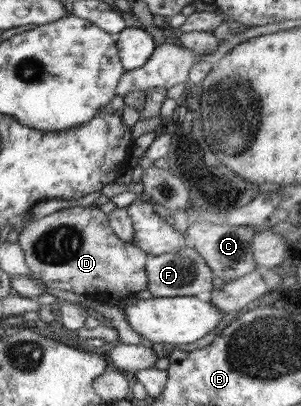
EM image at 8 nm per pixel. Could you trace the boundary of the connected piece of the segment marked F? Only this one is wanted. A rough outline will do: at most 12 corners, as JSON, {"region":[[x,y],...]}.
{"region":[[191,243],[148,257],[154,297],[211,298],[214,272]]}

